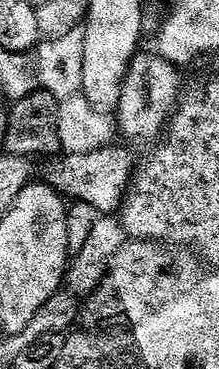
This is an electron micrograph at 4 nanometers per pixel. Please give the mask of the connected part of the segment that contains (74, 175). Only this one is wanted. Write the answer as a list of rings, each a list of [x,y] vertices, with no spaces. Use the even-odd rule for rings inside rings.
[[[112,144],[103,147],[101,150],[95,150],[90,154],[66,154],[52,159],[53,163],[45,170],[44,181],[52,186],[58,192],[64,192],[70,199],[78,202],[86,202],[97,209],[98,215],[113,215],[121,208],[130,189],[133,177],[135,175],[135,162],[133,166],[133,154],[125,146]]]

